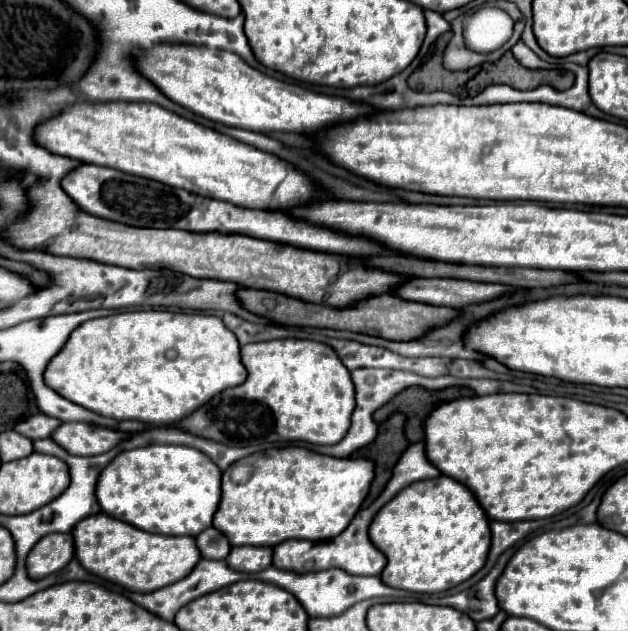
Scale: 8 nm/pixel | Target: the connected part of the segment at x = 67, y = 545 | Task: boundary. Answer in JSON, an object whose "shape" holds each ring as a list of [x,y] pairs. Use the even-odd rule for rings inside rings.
{"shape":[[[51,533],[45,535],[27,555],[27,573],[31,579],[41,579],[63,569],[75,553],[75,543],[71,533]]]}

